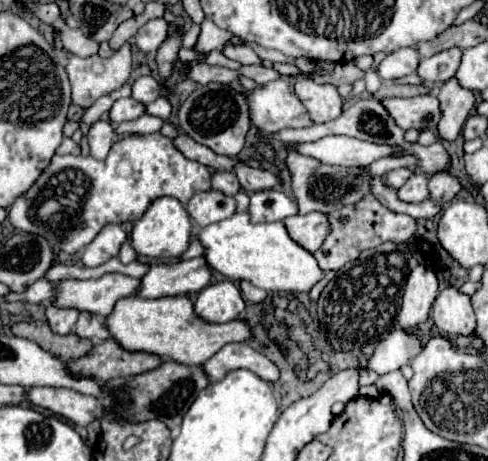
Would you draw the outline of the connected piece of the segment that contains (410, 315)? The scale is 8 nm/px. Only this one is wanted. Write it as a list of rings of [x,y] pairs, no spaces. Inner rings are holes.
[[[422,264],[416,266],[406,280],[402,308],[400,308],[396,322],[404,330],[414,330],[418,324],[422,324],[428,318],[432,302],[436,296],[438,296],[436,274]]]

